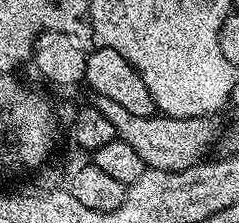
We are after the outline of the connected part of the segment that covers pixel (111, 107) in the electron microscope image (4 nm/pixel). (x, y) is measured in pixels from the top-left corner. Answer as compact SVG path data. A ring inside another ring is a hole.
M96 96L95 106L99 109L99 113L103 113L103 117L107 117L107 121L111 121L111 125L115 125L115 133L118 140L127 145L131 145L131 149L135 149L135 153L139 153L142 164L148 169L163 169L164 171L182 171L188 167L194 167L195 164L202 162L206 158L208 151L214 150L215 144L222 134L222 124L217 124L216 118L204 115L203 117L187 117L186 119L176 119L170 115L162 115L154 113L147 117L135 117L135 113L123 109L123 105L111 101L111 97Z

